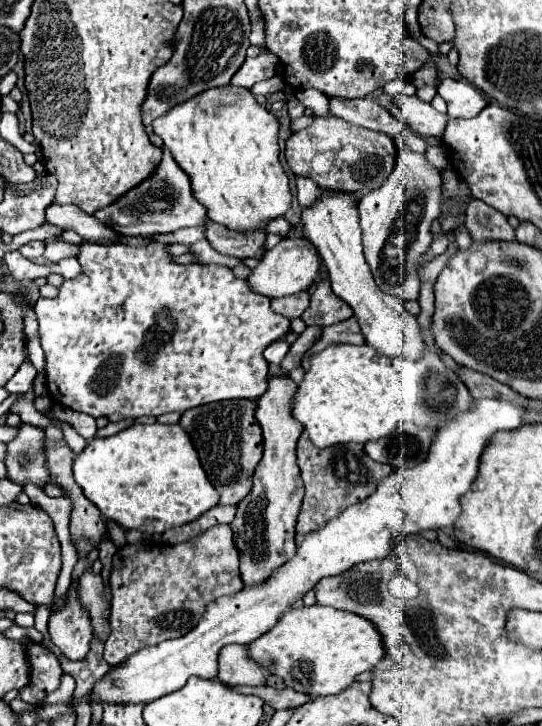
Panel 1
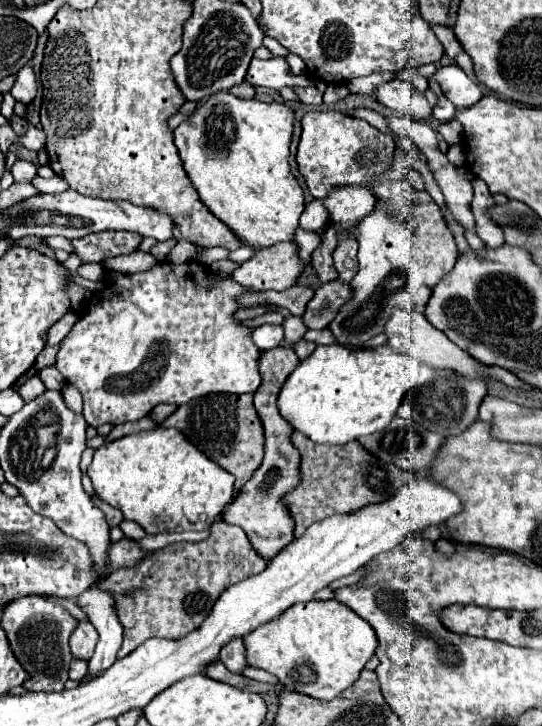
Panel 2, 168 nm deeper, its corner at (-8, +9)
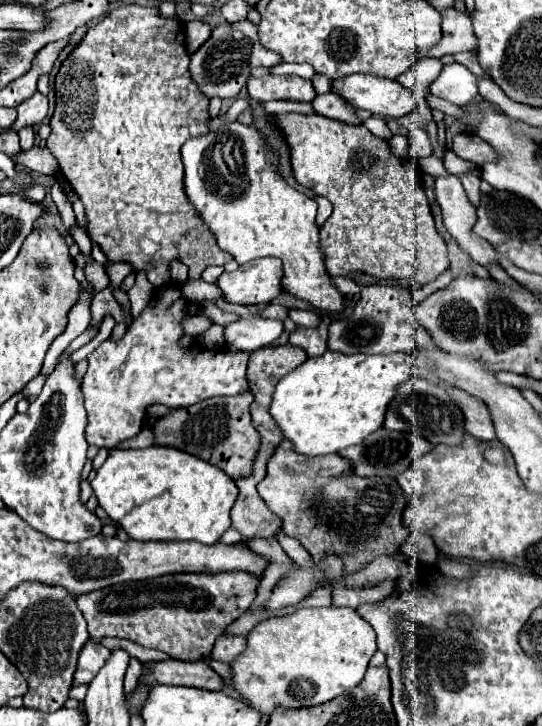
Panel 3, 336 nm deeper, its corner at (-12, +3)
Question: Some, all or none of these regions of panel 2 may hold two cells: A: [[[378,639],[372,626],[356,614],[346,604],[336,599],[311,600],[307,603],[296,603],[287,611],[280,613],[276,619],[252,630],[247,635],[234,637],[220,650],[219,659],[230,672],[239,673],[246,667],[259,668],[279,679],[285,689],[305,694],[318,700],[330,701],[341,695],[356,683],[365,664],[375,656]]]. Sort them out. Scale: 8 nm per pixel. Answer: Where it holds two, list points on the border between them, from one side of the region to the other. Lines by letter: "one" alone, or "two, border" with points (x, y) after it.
A: two, border (242, 636), (245, 660), (248, 666)

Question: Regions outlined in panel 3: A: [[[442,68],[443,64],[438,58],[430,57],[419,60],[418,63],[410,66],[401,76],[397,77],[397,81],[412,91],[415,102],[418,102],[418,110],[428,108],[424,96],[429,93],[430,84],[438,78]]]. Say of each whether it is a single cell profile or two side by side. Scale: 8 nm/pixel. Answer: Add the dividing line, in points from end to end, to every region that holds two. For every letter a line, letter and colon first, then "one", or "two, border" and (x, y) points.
A: one

